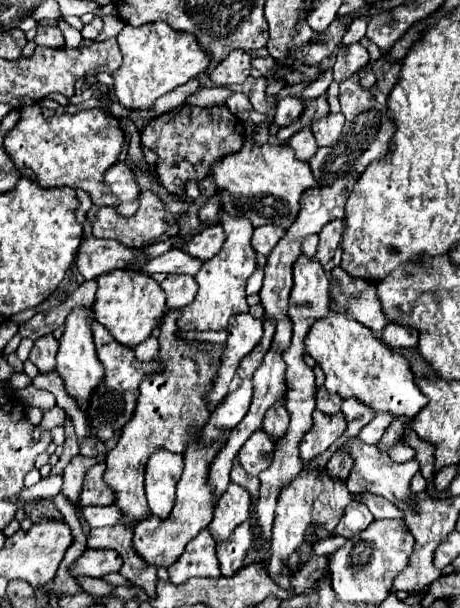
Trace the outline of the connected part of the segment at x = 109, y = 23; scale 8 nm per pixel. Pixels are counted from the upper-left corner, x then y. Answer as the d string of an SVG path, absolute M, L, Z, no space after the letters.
M104 16L104 28L102 32L96 36L94 42L100 42L100 40L106 40L106 38L114 38L122 28L124 28L124 22L120 18L110 18L110 16Z

